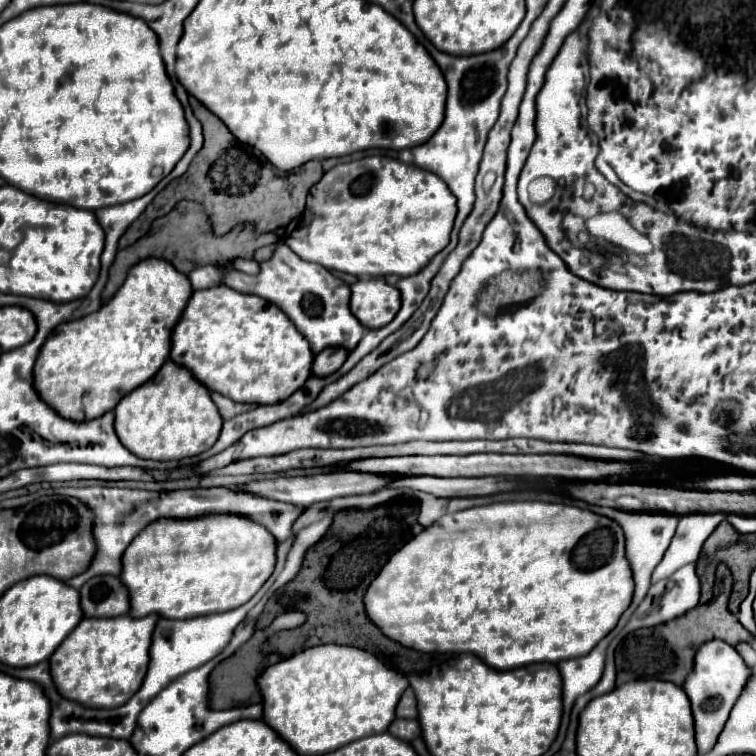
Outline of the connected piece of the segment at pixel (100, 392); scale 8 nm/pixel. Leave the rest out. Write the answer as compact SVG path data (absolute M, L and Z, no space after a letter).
M144 259L136 263L116 295L102 305L98 311L58 325L44 341L40 355L34 365L34 389L44 403L48 403L60 417L72 421L92 421L112 411L118 401L142 385L146 379L154 377L158 369L170 355L170 333L178 323L182 309L192 295L192 287L186 275L178 273L164 259Z

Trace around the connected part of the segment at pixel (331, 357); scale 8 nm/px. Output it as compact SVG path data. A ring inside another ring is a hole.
M336 347L324 349L322 353L318 353L318 355L314 357L312 375L316 375L316 377L326 377L326 375L334 373L334 371L346 361L346 357L348 357L346 349L336 349Z

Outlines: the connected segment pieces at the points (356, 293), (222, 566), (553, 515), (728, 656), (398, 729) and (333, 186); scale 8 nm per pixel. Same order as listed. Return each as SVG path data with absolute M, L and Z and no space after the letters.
M384 279L358 281L350 287L350 311L368 329L390 323L400 309L400 291Z
M214 513L194 519L158 519L146 527L122 557L122 581L130 589L130 617L160 615L186 619L244 605L272 575L276 539L240 515Z
M512 501L512 503L492 503L482 507L472 507L466 511L458 511L454 515L444 515L430 527L422 529L416 537L412 537L402 549L398 549L390 561L378 571L378 577L366 589L364 605L366 615L386 637L392 641L422 651L422 653L476 653L486 665L498 671L510 671L518 667L526 667L532 663L558 663L564 659L574 659L590 653L600 639L604 639L614 625L618 623L620 615L630 605L634 591L632 571L628 559L624 555L624 533L614 519L604 515L564 505L564 503L542 503L542 501Z
M712 639L698 647L696 657L694 657L694 669L682 685L682 689L686 691L690 705L692 705L698 753L708 753L714 747L714 743L716 743L734 703L738 701L740 693L744 691L750 675L752 675L752 669L742 663L742 657L738 655L738 651L732 645L728 645L720 639Z
M394 719L392 725L388 727L388 733L402 741L412 741L414 737L420 735L420 725L414 719Z
M364 157L356 163L336 165L312 187L312 199L320 201L314 219L308 227L300 227L292 233L284 243L304 261L350 275L384 277L394 273L408 277L418 273L448 245L456 217L456 199L438 175L390 157Z

